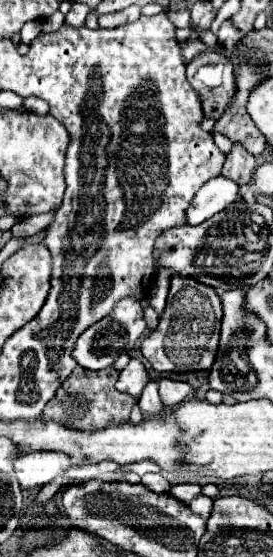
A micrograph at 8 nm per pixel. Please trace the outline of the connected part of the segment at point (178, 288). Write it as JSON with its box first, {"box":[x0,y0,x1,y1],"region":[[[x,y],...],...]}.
{"box":[142,277,222,373],"region":[[[172,277],[166,309],[160,315],[158,327],[142,341],[142,355],[148,359],[152,369],[160,373],[188,373],[208,371],[216,359],[218,337],[222,321],[222,303],[216,291],[208,285],[198,283],[190,277]]]}

